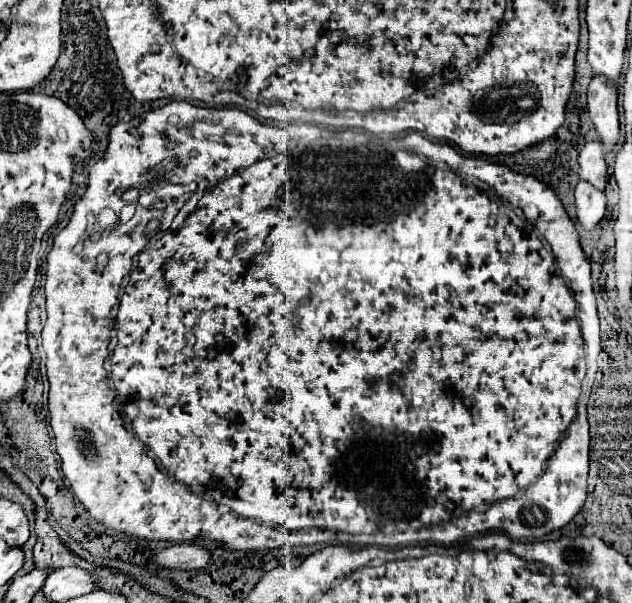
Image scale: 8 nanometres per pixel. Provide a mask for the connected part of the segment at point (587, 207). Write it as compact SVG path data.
M580 180L576 186L576 206L578 206L578 222L584 230L592 230L604 216L606 210L606 194L594 188L590 182Z

